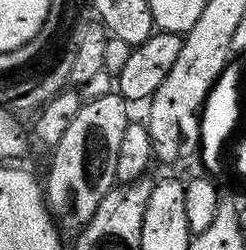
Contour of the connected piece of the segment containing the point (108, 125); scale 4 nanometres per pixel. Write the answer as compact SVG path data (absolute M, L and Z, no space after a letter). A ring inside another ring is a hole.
M117 94L87 99L68 130L53 145L50 173L44 179L44 199L55 217L71 216L77 222L88 221L96 206L100 206L100 198L115 187L116 154L120 154L120 138L124 138L128 123L126 108L127 101Z

